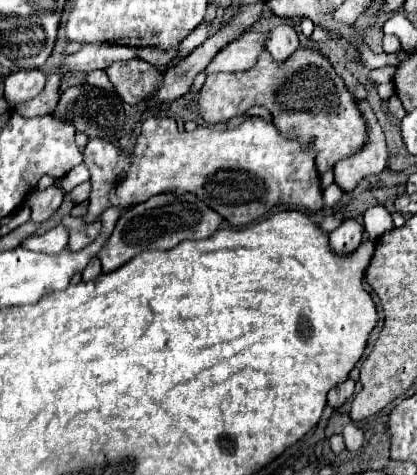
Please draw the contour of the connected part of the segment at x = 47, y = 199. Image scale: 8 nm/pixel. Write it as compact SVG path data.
M51 186L47 190L35 190L27 198L27 204L31 206L31 220L35 224L49 220L49 216L61 206L61 202L63 202L63 192L55 190L55 186Z

